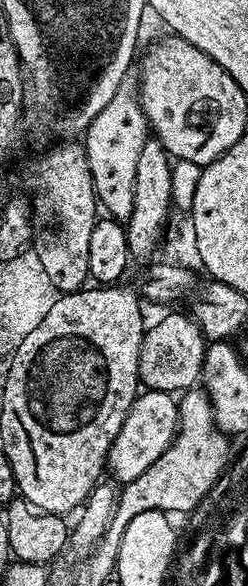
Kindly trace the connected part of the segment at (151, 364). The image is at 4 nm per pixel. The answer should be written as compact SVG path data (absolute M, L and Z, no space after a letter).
M172 311L169 313L172 313L164 318L162 318L158 323L154 324L151 328L150 326L145 330L145 333L143 334L142 341L141 341L141 351L140 351L140 363L138 364L138 378L139 382L146 388L146 389L152 389L152 390L160 390L164 391L165 393L182 393L185 392L189 388L193 388L201 378L202 374L202 365L203 365L203 359L206 357L206 338L202 332L202 329L199 328L198 322L195 321L191 316L186 316L180 314L180 313L174 313L178 311Z

